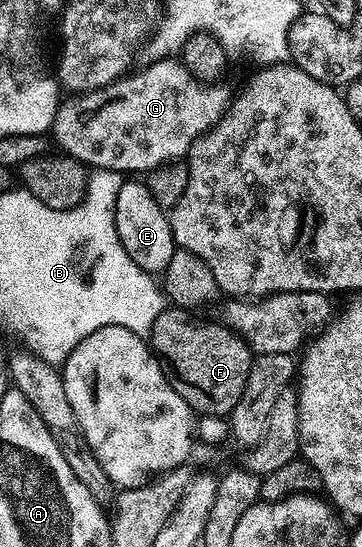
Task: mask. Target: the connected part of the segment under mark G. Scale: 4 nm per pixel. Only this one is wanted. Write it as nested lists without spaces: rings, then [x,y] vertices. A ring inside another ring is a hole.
[[[179,58],[149,64],[141,75],[130,73],[109,87],[69,94],[52,122],[50,135],[57,148],[89,168],[121,173],[147,173],[163,163],[183,160],[192,142],[223,117],[230,91],[228,95],[224,85],[200,83]]]

